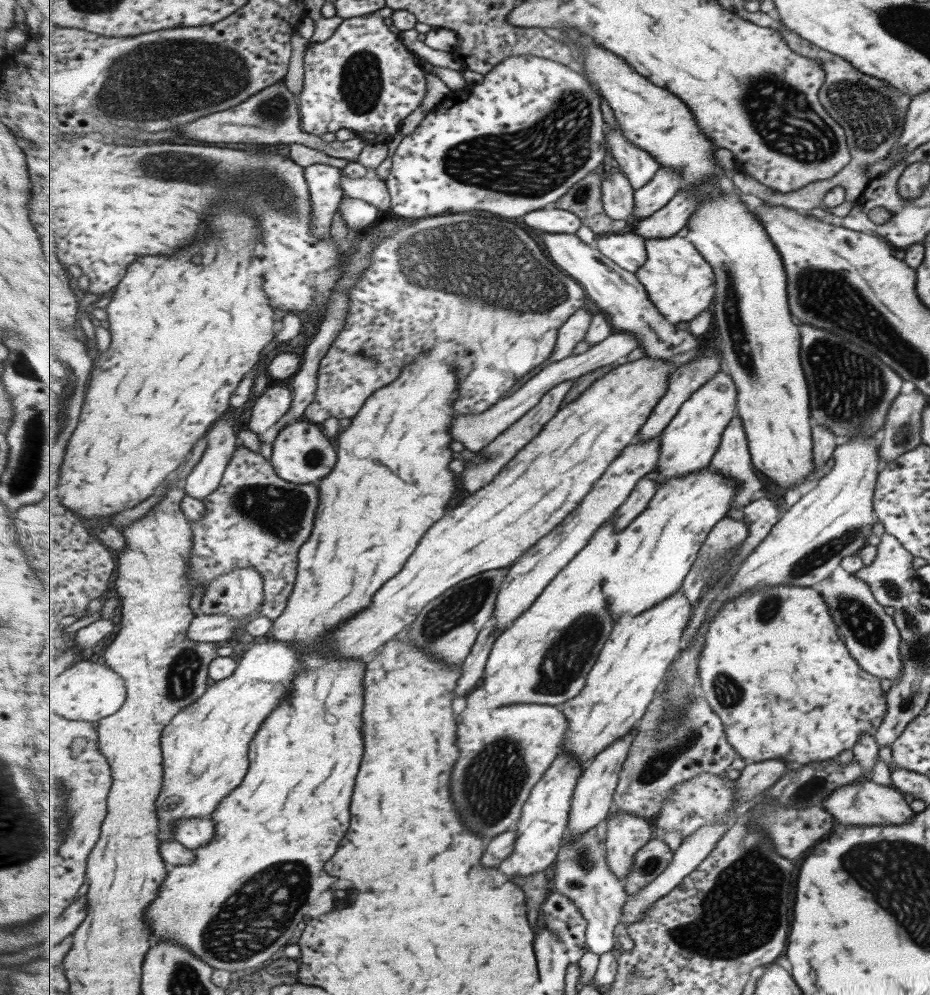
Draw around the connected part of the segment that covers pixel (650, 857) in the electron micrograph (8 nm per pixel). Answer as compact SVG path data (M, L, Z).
M662 838L651 839L635 856L632 874L625 881L629 895L639 893L655 881L670 865L674 853Z

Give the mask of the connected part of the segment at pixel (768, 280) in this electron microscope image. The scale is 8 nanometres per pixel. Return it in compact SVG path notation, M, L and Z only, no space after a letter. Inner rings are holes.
M717 187L711 189L707 199L697 207L697 211L691 215L691 221L687 223L687 238L697 246L697 250L703 254L707 262L711 263L714 268L716 277L716 286L718 291L716 294L716 302L714 304L714 317L719 329L721 344L723 344L722 358L727 361L729 375L733 376L735 384L738 387L738 416L743 419L746 433L748 434L750 443L750 453L754 461L754 466L765 474L769 479L773 480L780 488L784 490L793 485L798 486L803 482L807 482L807 474L813 471L813 433L811 430L811 414L810 414L810 398L809 383L807 382L806 370L803 370L802 363L802 335L799 333L798 323L794 320L794 314L791 313L790 307L790 282L786 272L785 263L783 263L782 254L779 253L778 247L775 246L767 229L763 226L761 219L754 212L749 212L747 204L729 188L725 189Z

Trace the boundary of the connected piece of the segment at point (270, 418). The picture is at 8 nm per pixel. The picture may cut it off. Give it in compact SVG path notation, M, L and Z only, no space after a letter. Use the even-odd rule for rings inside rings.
M287 382L265 389L251 410L249 430L259 436L271 430L291 409L293 394Z

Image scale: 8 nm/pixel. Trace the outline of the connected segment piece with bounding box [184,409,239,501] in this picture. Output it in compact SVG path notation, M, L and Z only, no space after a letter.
M236 409L227 412L206 435L207 450L185 478L184 485L189 496L203 501L219 488L226 468L238 449L235 438L238 432L238 413Z

